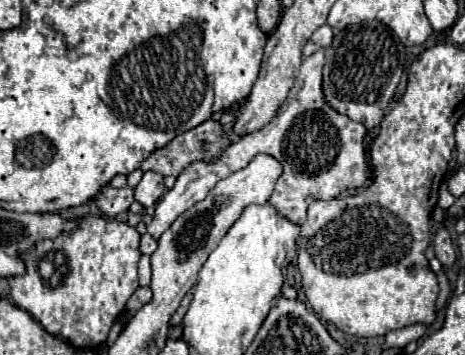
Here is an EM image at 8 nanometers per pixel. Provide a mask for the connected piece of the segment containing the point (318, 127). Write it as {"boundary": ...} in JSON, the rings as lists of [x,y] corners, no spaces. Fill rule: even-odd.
{"boundary":[[[322,50],[304,58],[296,86],[290,90],[286,102],[278,108],[272,122],[268,122],[262,130],[242,136],[238,142],[230,144],[214,162],[190,162],[188,168],[178,174],[174,188],[160,198],[154,212],[154,220],[148,224],[148,234],[160,238],[162,232],[182,212],[204,200],[219,180],[234,174],[234,170],[248,166],[256,154],[274,156],[282,164],[284,172],[276,180],[276,188],[268,202],[294,224],[306,222],[306,210],[314,200],[332,200],[342,190],[360,188],[370,178],[370,166],[364,148],[366,128],[360,122],[354,122],[348,116],[336,112],[326,102],[322,92],[322,66]]]}

